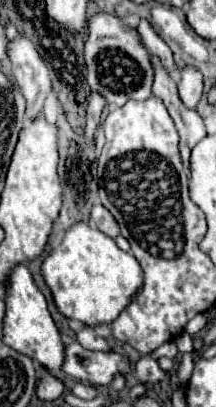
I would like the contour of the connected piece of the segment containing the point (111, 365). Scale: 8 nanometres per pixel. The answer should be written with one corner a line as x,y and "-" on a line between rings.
72,341
64,347
64,365
60,371
74,379
88,381
96,387
106,387
112,381
112,375
118,373
118,361
124,357
116,351
100,353
100,351
88,351
78,341

